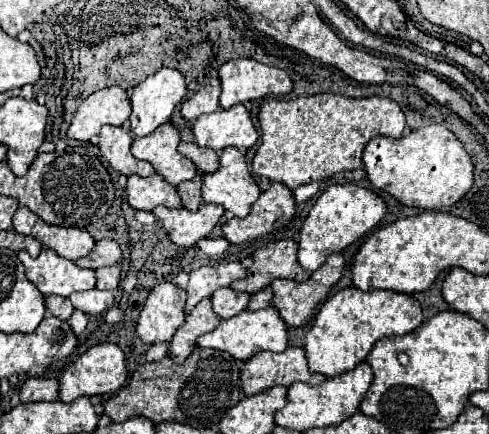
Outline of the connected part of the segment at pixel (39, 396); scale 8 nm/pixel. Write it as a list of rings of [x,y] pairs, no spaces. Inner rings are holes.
[[[27,378],[19,390],[21,402],[39,402],[39,400],[57,400],[57,380],[47,378]]]

